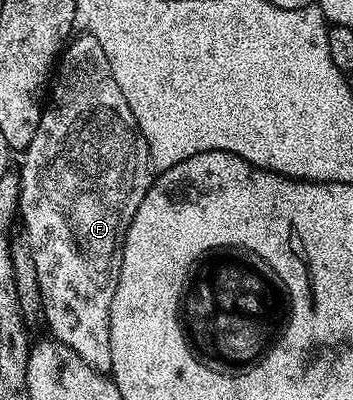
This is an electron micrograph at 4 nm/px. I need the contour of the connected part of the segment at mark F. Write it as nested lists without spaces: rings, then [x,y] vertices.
[[[78,34],[62,50],[55,75],[51,87],[53,96],[48,96],[43,122],[38,125],[29,147],[23,151],[25,160],[19,170],[19,219],[22,224],[25,222],[24,238],[31,245],[35,269],[39,272],[43,323],[49,326],[48,334],[67,345],[67,349],[79,353],[91,369],[109,373],[113,370],[111,297],[115,297],[115,285],[119,285],[125,234],[151,182],[149,150],[135,121],[135,113],[131,113],[131,105],[127,105],[127,97],[123,97],[123,89],[119,89],[119,81],[115,81],[115,73],[111,73],[107,53],[103,53],[103,45],[99,45],[95,37]]]

